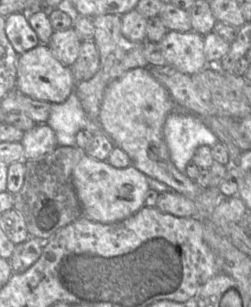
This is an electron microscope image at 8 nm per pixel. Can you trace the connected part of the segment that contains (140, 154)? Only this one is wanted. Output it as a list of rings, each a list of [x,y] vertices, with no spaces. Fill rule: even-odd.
[[[135,68],[106,87],[99,122],[103,132],[115,146],[127,153],[131,164],[139,171],[188,198],[196,198],[203,188],[175,167],[164,138],[166,118],[175,108],[176,104],[170,93],[152,76],[149,69]]]

